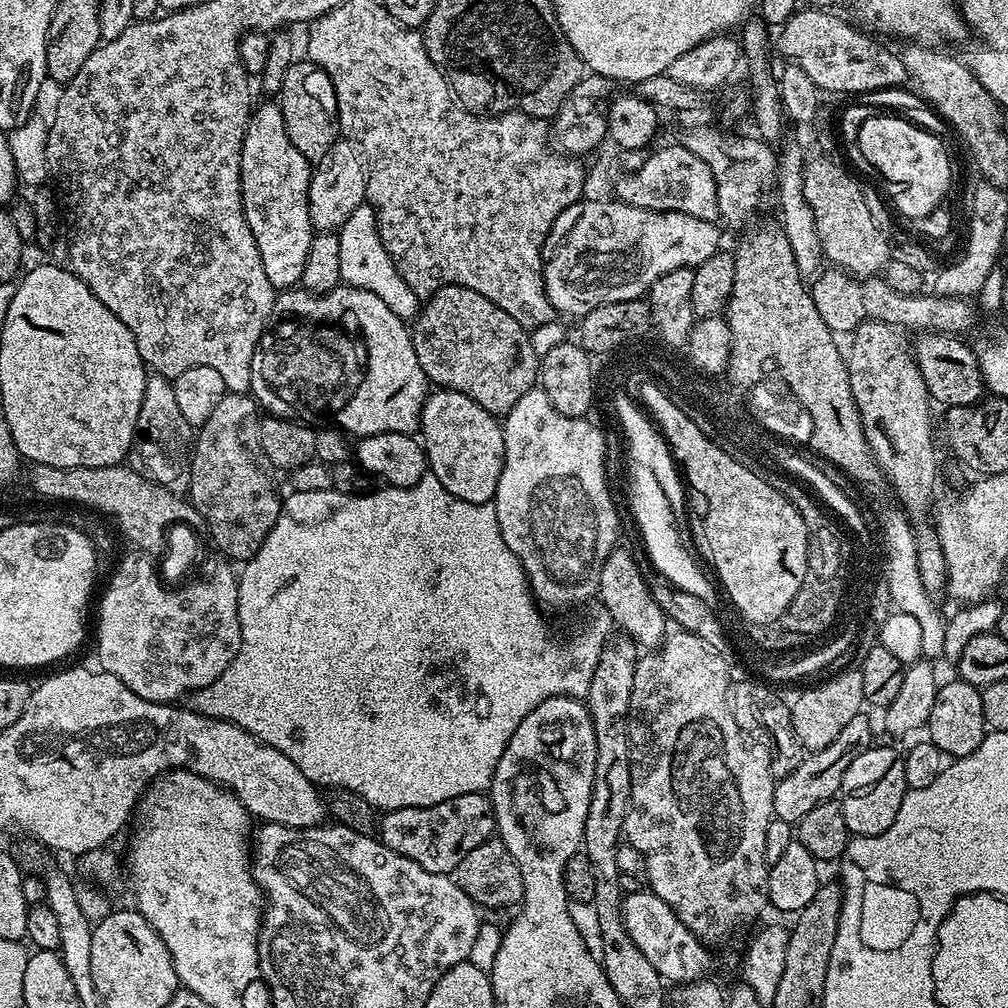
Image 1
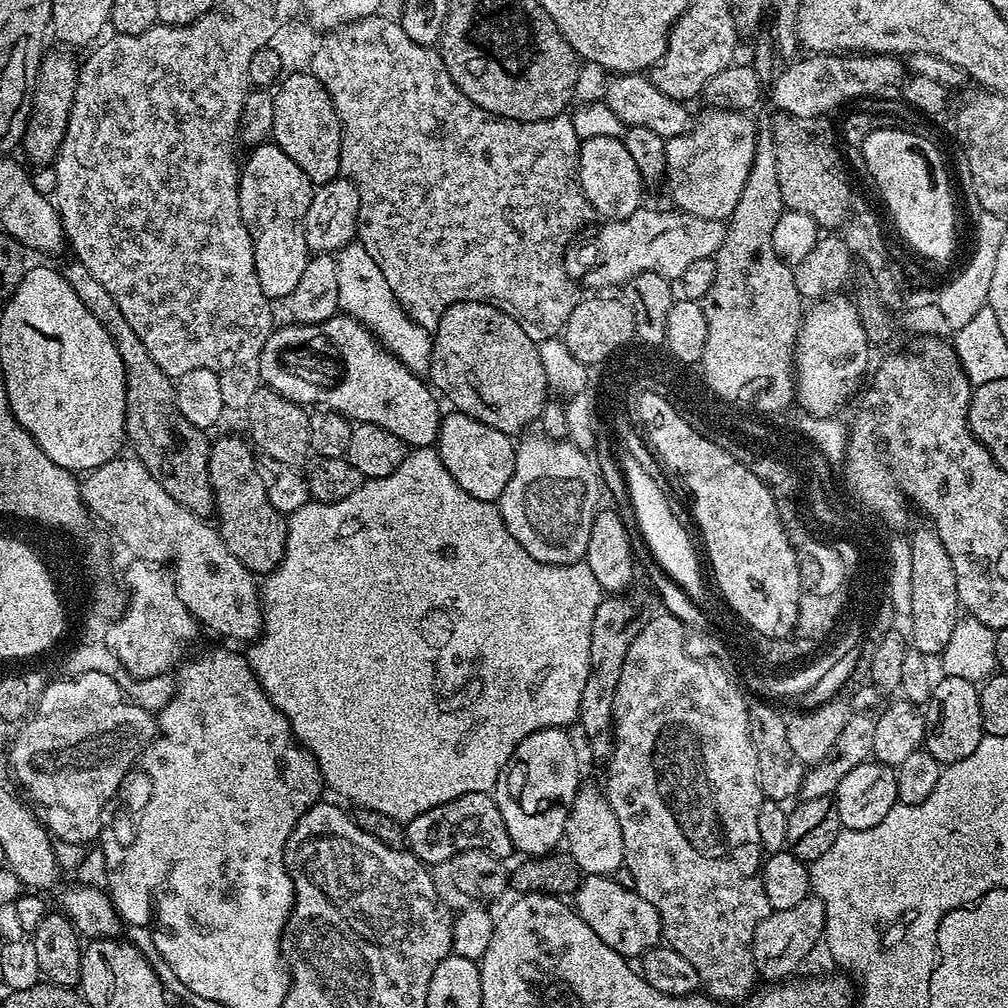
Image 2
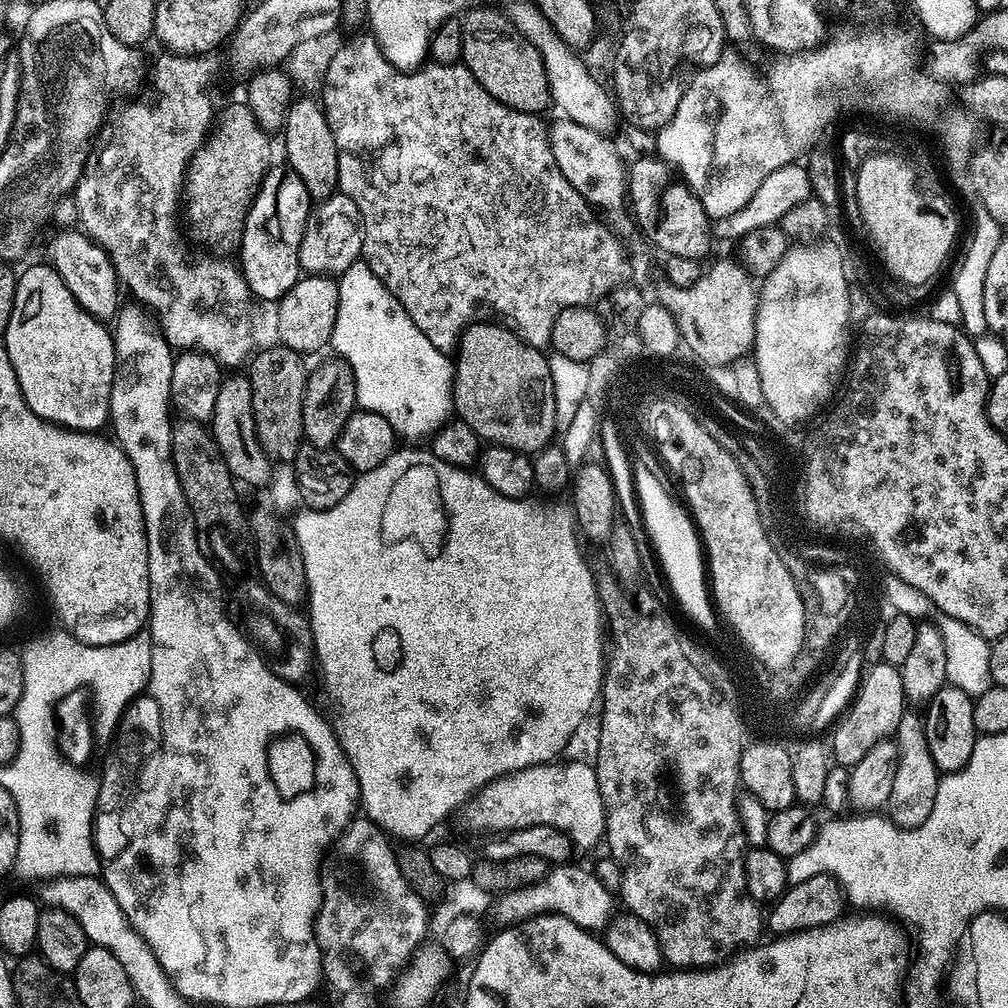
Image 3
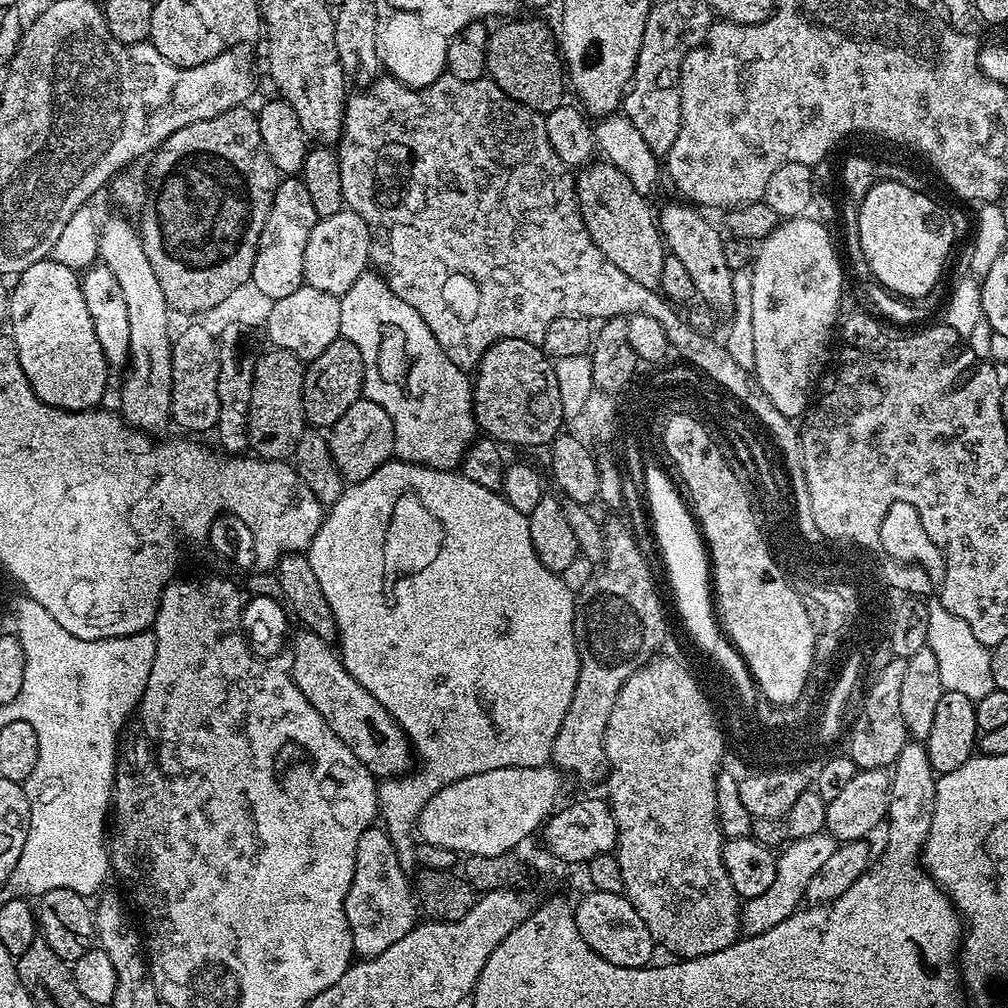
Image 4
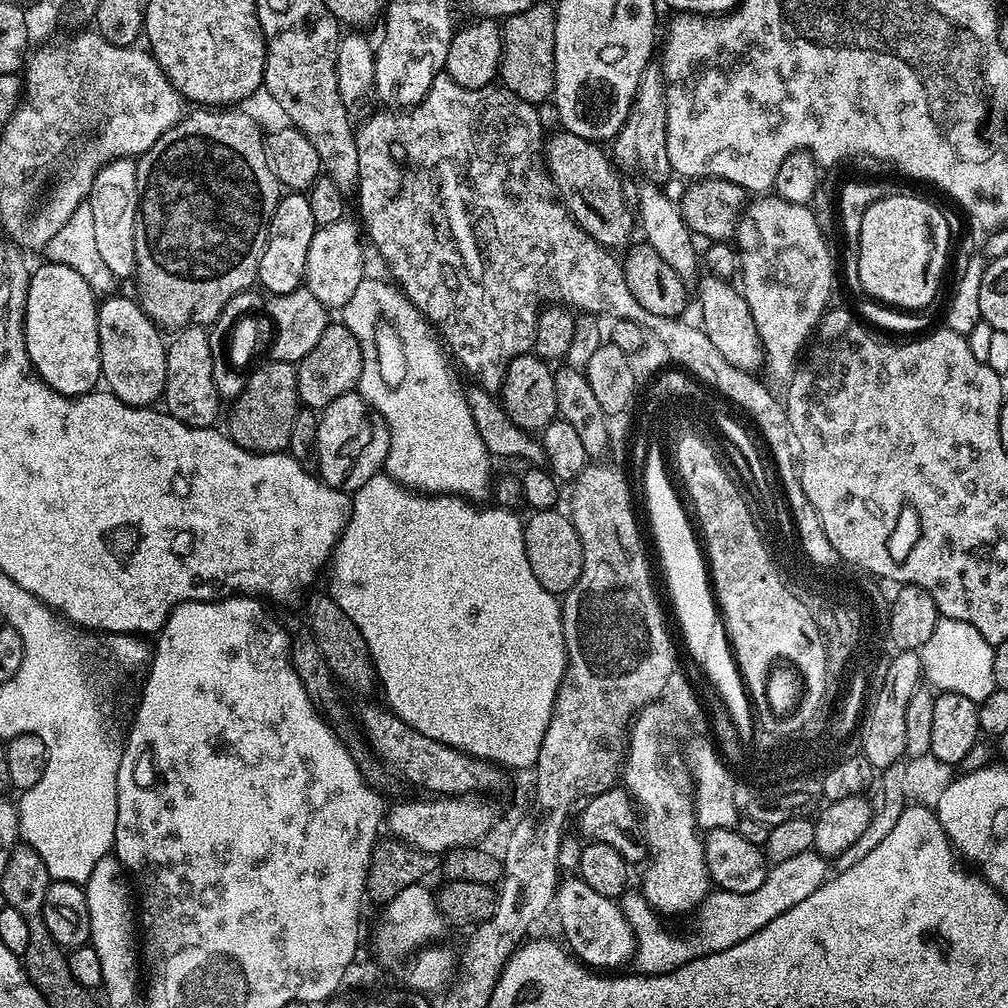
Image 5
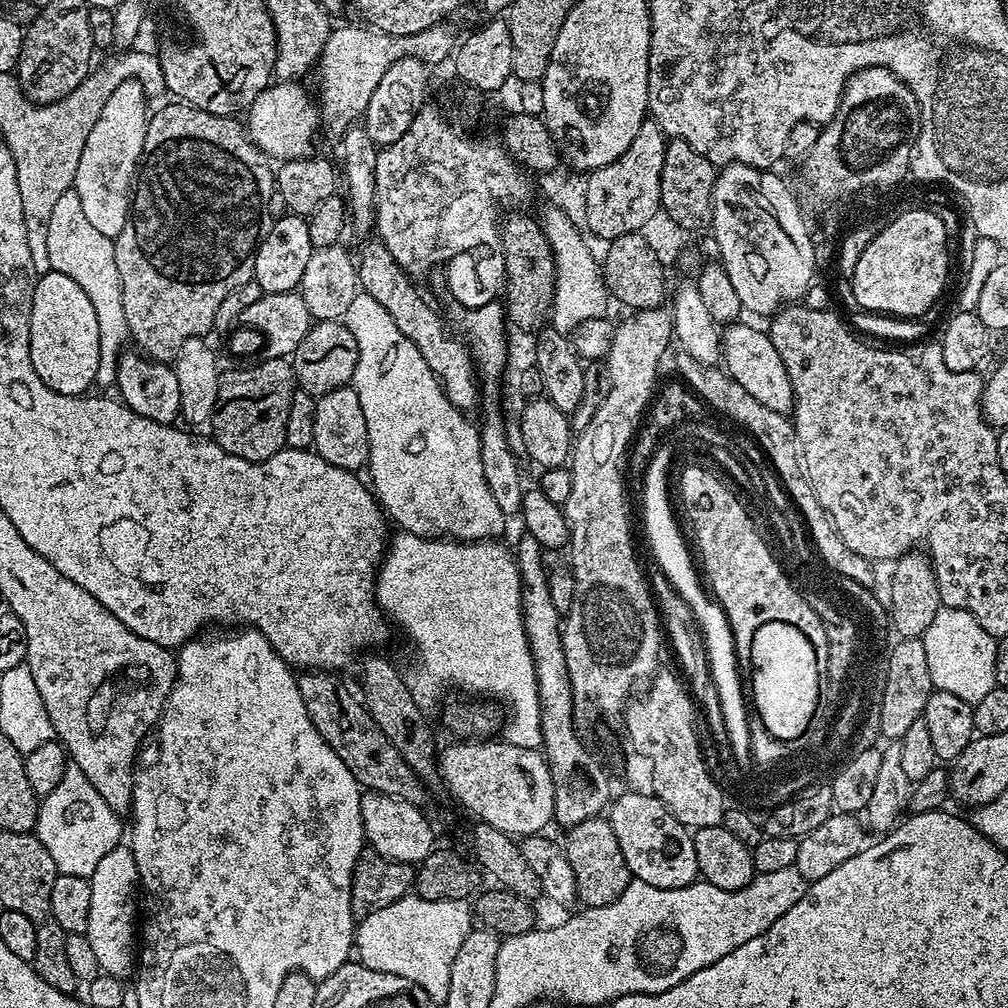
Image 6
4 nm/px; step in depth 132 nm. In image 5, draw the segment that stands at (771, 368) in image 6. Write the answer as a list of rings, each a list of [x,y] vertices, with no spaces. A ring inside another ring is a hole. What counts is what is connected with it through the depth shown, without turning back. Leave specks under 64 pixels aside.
[[[708,274],[699,281],[700,288],[700,320],[706,338],[714,342],[714,346],[722,353],[726,362],[738,366],[738,370],[756,374],[765,367],[764,347],[758,334],[758,326],[754,326],[754,314],[750,314],[750,306],[746,302],[743,291],[727,279],[716,279]]]

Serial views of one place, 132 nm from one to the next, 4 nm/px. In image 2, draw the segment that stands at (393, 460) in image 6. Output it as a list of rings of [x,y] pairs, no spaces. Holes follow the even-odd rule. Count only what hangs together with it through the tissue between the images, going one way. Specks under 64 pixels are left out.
[[[359,242],[347,244],[336,256],[338,266],[339,311],[360,321],[392,355],[397,356],[408,369],[417,374],[427,373],[432,357],[432,338],[429,329],[415,324],[394,298],[394,290],[382,278],[378,262],[366,254]]]

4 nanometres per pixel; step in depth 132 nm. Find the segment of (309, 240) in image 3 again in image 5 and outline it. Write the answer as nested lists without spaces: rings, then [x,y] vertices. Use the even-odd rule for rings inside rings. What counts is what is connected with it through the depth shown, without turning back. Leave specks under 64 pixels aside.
[[[345,218],[338,222],[330,222],[330,226],[317,228],[314,238],[310,238],[310,254],[306,254],[304,284],[327,310],[343,310],[346,302],[350,302],[354,290],[358,290],[358,286],[366,278],[364,252],[360,249],[362,232],[357,221],[353,220]]]

